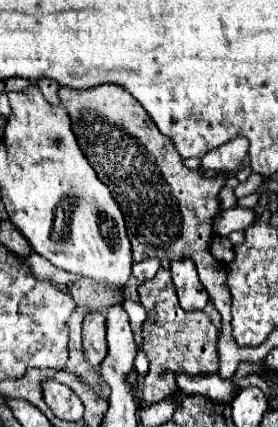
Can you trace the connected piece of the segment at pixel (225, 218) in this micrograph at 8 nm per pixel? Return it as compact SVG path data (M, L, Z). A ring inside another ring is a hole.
M244 207L228 209L214 219L214 233L216 235L230 235L234 231L246 231L250 225L254 225L256 217L258 215L254 209L244 209Z

